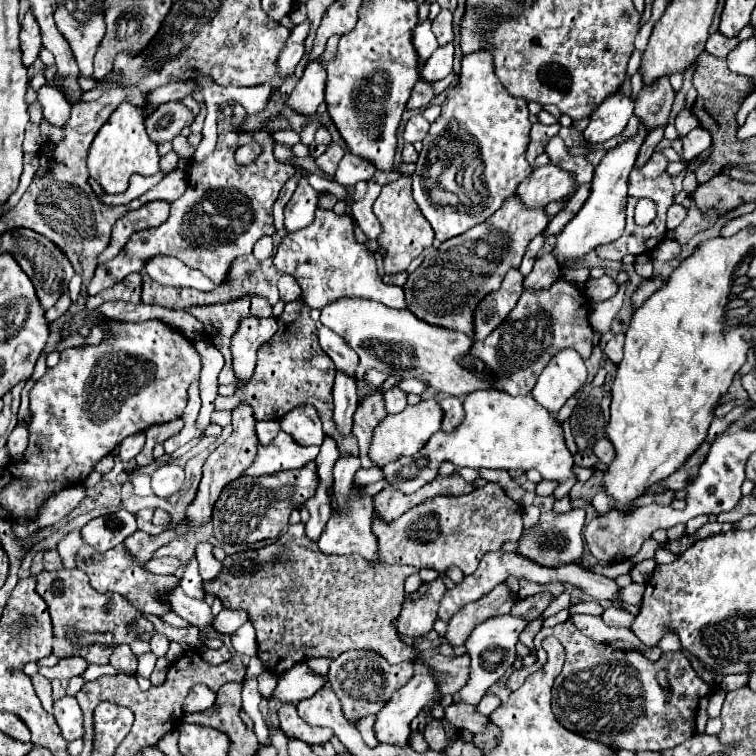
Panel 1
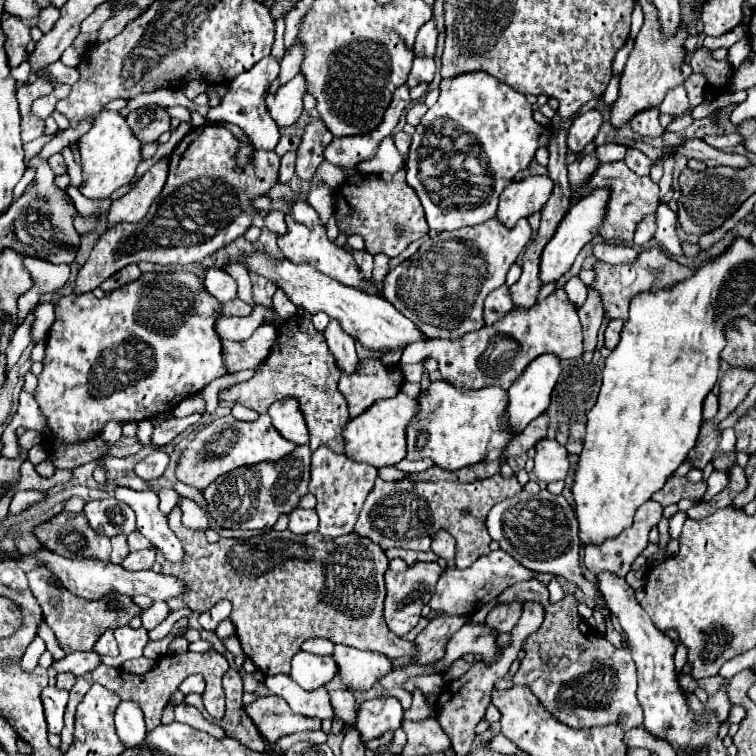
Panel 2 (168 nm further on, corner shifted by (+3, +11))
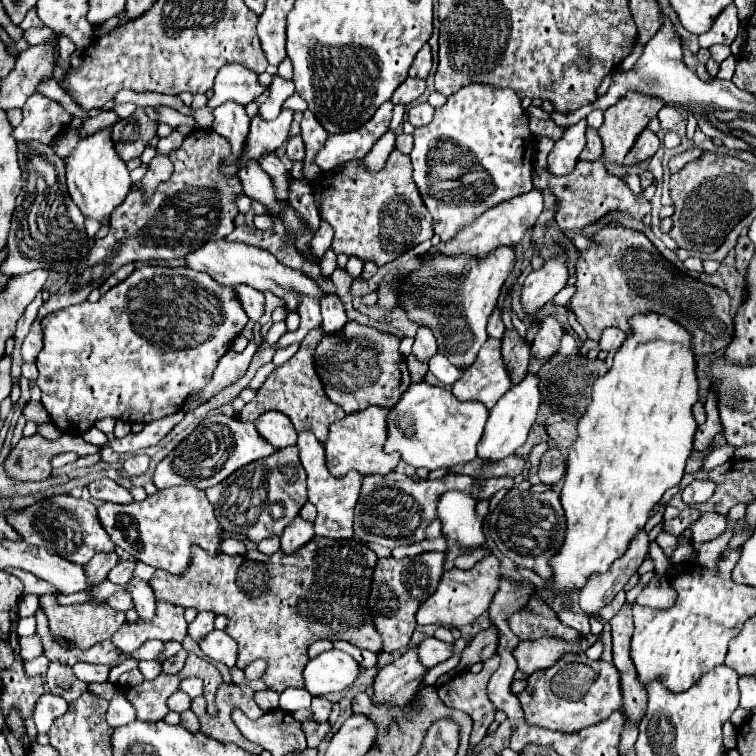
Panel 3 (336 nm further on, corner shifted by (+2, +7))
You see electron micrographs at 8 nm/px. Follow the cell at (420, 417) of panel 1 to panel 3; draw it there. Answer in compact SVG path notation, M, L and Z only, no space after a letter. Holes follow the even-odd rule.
M371 406L371 408L365 408L363 412L349 414L343 420L331 424L327 444L325 444L327 464L331 468L331 474L345 476L351 470L357 470L363 476L393 472L397 468L401 456L399 456L399 452L387 454L383 450L383 446L387 442L387 418L389 418L389 408Z

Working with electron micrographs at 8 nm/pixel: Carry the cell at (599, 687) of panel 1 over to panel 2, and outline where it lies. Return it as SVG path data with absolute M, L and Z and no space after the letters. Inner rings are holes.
M538 580L518 582L506 588L496 604L524 601L544 606L544 622L524 642L526 656L512 678L514 684L528 686L556 720L576 730L604 724L622 724L624 730L640 726L642 706L636 698L636 668L628 648L614 648L606 638L600 638L580 618L574 596L550 604L547 585Z

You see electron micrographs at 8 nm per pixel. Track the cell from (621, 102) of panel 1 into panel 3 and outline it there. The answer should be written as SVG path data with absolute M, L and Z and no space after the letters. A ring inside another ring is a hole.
M581 120L573 126L569 126L563 134L561 140L555 142L555 148L551 150L547 164L549 164L549 172L555 176L563 176L569 174L575 164L577 158L581 154L581 150L585 148L585 130L587 130L587 120Z

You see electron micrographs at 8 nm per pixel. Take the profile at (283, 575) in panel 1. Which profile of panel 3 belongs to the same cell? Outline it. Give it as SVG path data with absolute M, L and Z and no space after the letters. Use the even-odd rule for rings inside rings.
M315 536L311 542L307 542L305 546L301 546L299 550L295 550L293 554L285 554L285 552L279 548L279 550L277 550L275 554L271 554L271 556L267 556L267 554L263 554L263 552L259 552L259 550L247 550L245 556L227 556L227 554L215 554L215 556L211 556L211 554L207 554L201 546L195 544L195 546L191 546L191 562L189 562L189 566L187 566L187 570L185 570L183 574L171 574L171 572L165 572L165 570L157 570L157 572L153 574L153 578L149 580L149 584L151 584L151 588L153 588L153 592L155 592L155 596L157 596L159 602L177 604L177 606L183 606L183 608L193 606L193 608L197 608L199 612L201 612L201 610L223 612L223 614L229 618L227 634L229 634L231 638L235 638L235 642L239 644L239 660L237 660L237 666L244 670L246 664L253 660L257 660L257 658L265 660L265 662L267 662L267 670L265 670L265 674L263 674L263 682L267 684L269 690L283 692L283 690L289 688L289 686L299 686L299 688L303 686L303 676L301 676L301 672L303 672L303 664L307 664L307 660L309 660L309 658L307 658L307 648L309 648L313 642L317 642L317 640L329 638L330 641L334 642L339 638L339 640L351 642L353 646L357 646L357 648L361 648L361 650L371 650L373 654L381 654L381 652L383 652L381 634L379 634L379 630L375 628L373 618L371 618L371 610L369 610L369 588L371 588L371 580L373 580L373 572L375 572L377 560L379 560L377 554L375 554L371 548L359 544L357 540L331 540L331 538L323 538L323 536Z

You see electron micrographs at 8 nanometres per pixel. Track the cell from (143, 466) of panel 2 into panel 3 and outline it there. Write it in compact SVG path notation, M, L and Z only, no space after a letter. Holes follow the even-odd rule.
M137 454L137 456L129 458L129 460L125 460L125 462L123 462L123 468L125 468L125 472L127 472L129 476L141 476L141 474L147 472L149 462L151 462L149 456L145 456L145 454Z

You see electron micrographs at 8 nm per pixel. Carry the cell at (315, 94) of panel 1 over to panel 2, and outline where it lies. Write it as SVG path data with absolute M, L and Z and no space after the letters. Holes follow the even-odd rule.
M302 74L292 78L288 84L280 86L274 94L266 96L266 108L278 128L292 126L302 114L302 96L306 92L306 82Z

